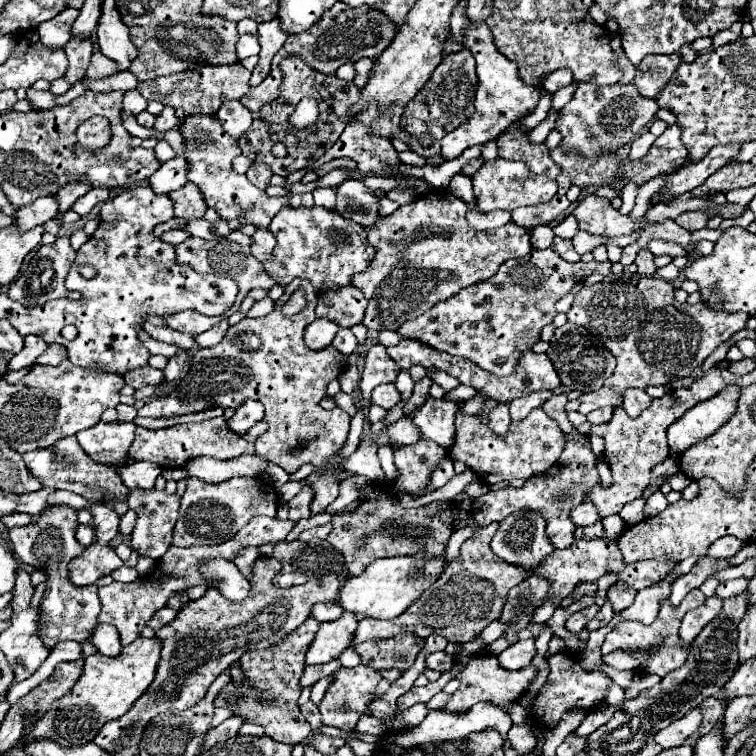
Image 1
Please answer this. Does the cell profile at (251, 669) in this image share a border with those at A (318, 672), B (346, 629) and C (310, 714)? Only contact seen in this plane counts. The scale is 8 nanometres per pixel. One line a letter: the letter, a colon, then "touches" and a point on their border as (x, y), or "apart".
A: touches (301, 676)
B: touches (310, 643)
C: touches (305, 719)

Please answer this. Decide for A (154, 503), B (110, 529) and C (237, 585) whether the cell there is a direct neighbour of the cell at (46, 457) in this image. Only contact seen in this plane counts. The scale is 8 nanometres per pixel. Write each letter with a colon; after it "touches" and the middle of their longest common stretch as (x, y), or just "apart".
A: touches (124, 499)
B: touches (114, 509)
C: apart

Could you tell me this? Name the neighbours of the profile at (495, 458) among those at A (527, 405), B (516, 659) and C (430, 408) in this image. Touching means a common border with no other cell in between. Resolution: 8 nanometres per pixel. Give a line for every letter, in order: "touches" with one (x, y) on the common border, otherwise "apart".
A: touches (527, 414)
B: apart
C: touches (455, 430)

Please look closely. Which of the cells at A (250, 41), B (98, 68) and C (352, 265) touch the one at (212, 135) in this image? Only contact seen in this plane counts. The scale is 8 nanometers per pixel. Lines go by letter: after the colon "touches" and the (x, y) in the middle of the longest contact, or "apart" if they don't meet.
A: apart
B: apart
C: touches (275, 215)

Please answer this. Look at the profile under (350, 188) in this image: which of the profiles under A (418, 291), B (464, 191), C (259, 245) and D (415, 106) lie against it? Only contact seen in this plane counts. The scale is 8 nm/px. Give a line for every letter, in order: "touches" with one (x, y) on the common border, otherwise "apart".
A: touches (374, 223)
B: apart
C: apart
D: apart

